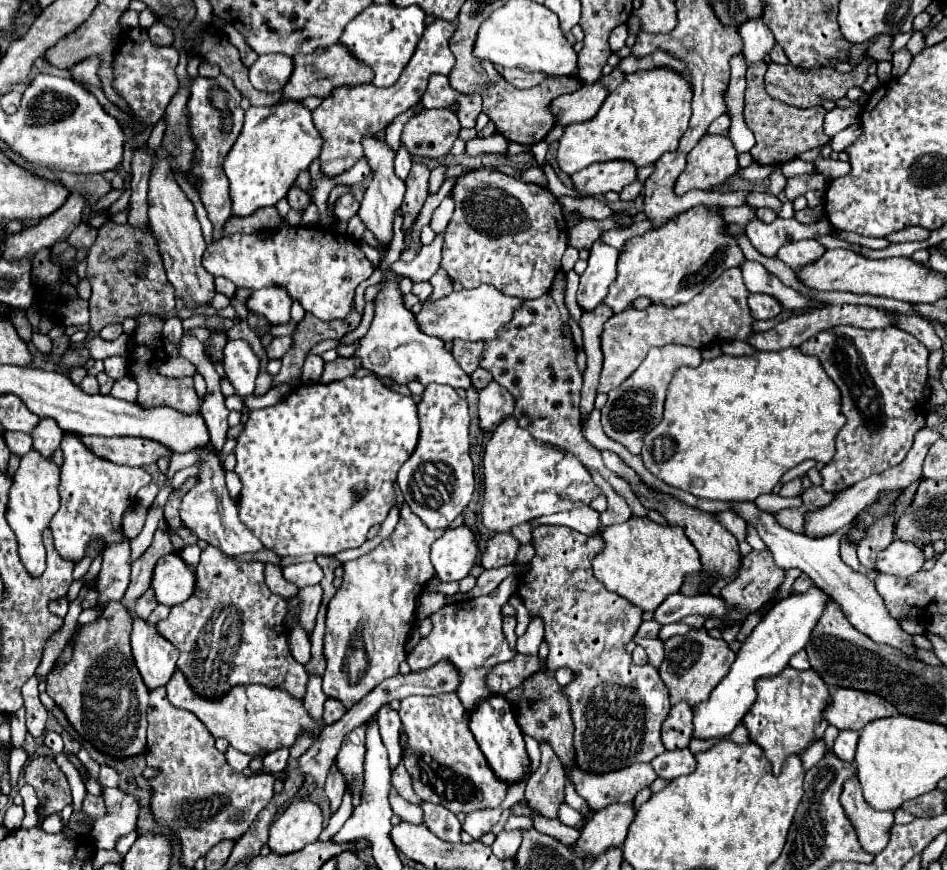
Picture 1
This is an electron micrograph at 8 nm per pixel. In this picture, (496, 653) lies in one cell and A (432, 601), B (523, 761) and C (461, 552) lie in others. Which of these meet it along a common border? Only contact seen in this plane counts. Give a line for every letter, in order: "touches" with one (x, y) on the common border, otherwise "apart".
A: touches (437, 611)
B: touches (479, 704)
C: apart

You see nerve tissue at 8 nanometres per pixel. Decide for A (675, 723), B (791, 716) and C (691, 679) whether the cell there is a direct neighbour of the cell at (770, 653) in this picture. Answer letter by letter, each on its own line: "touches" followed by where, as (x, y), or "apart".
A: touches (692, 723)
B: touches (756, 692)
C: touches (717, 683)

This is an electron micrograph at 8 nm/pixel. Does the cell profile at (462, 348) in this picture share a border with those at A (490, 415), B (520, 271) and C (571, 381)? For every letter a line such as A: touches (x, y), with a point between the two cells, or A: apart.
A: apart
B: apart
C: touches (480, 354)

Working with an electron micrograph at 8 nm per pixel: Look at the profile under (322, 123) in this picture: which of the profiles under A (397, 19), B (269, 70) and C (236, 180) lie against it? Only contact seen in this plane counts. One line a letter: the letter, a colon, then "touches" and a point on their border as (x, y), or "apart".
A: touches (404, 66)
B: apart
C: touches (317, 132)

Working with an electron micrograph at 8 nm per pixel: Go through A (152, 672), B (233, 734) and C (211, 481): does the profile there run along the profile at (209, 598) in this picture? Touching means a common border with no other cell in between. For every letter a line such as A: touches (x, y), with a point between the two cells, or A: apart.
A: touches (171, 644)
B: touches (234, 686)
C: touches (220, 550)

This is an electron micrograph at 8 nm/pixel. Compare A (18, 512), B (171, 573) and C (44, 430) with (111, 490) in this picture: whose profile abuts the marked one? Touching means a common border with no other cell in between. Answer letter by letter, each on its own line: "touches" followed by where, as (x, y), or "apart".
A: touches (59, 499)
B: apart
C: touches (61, 440)

